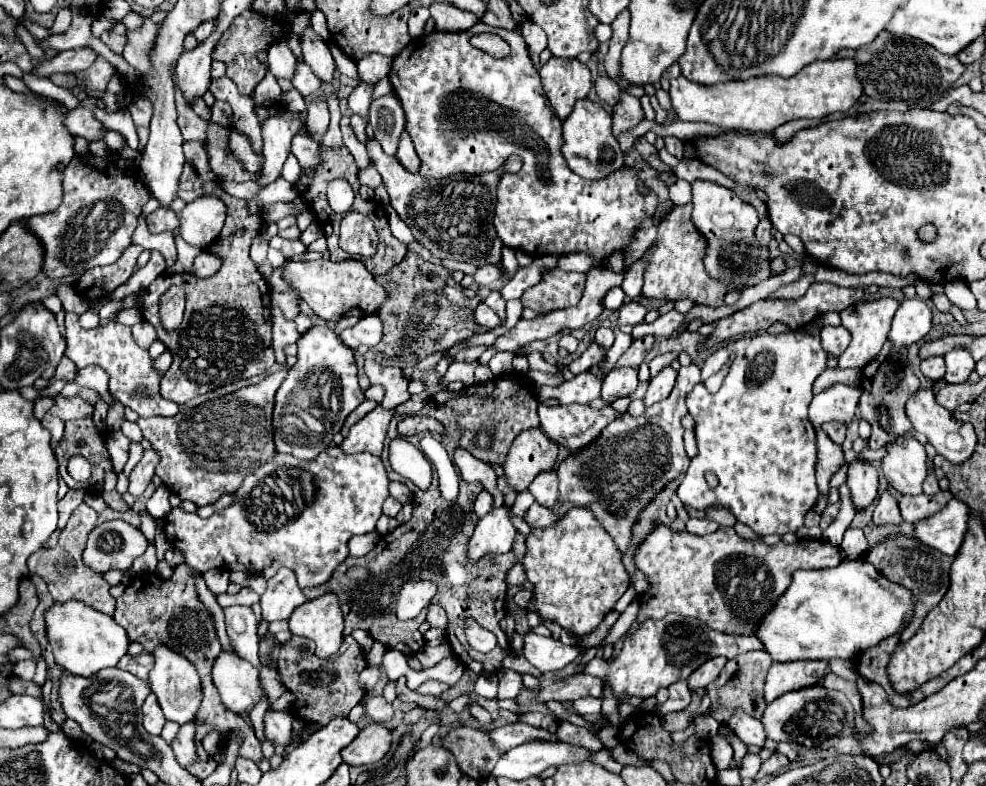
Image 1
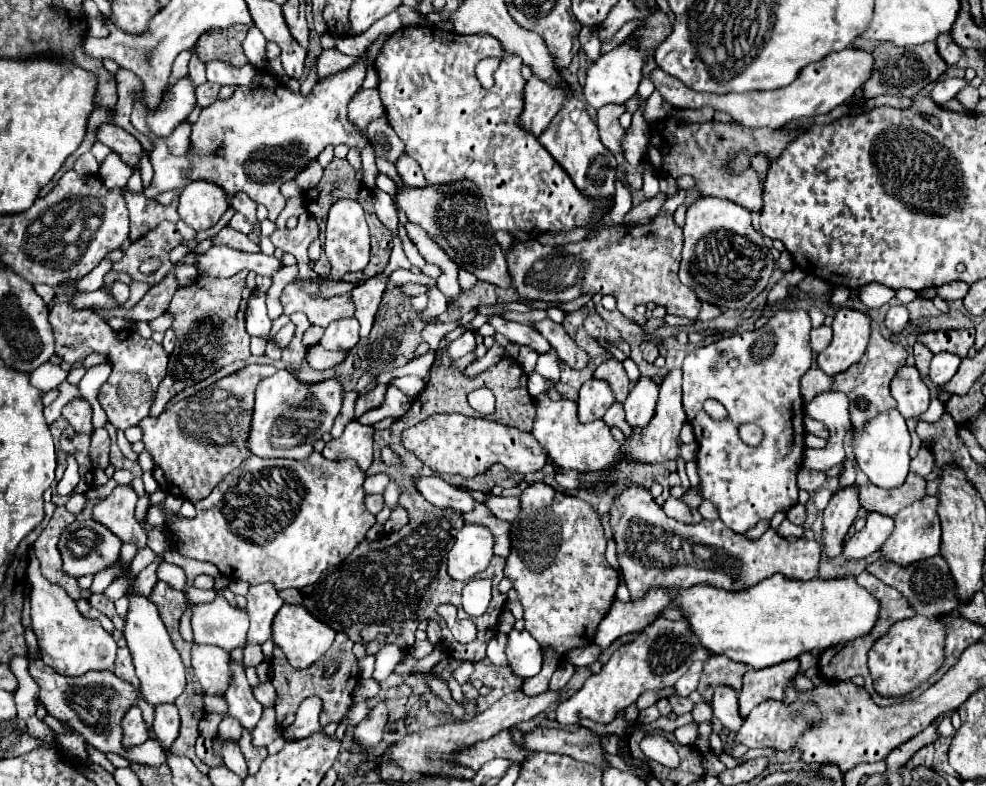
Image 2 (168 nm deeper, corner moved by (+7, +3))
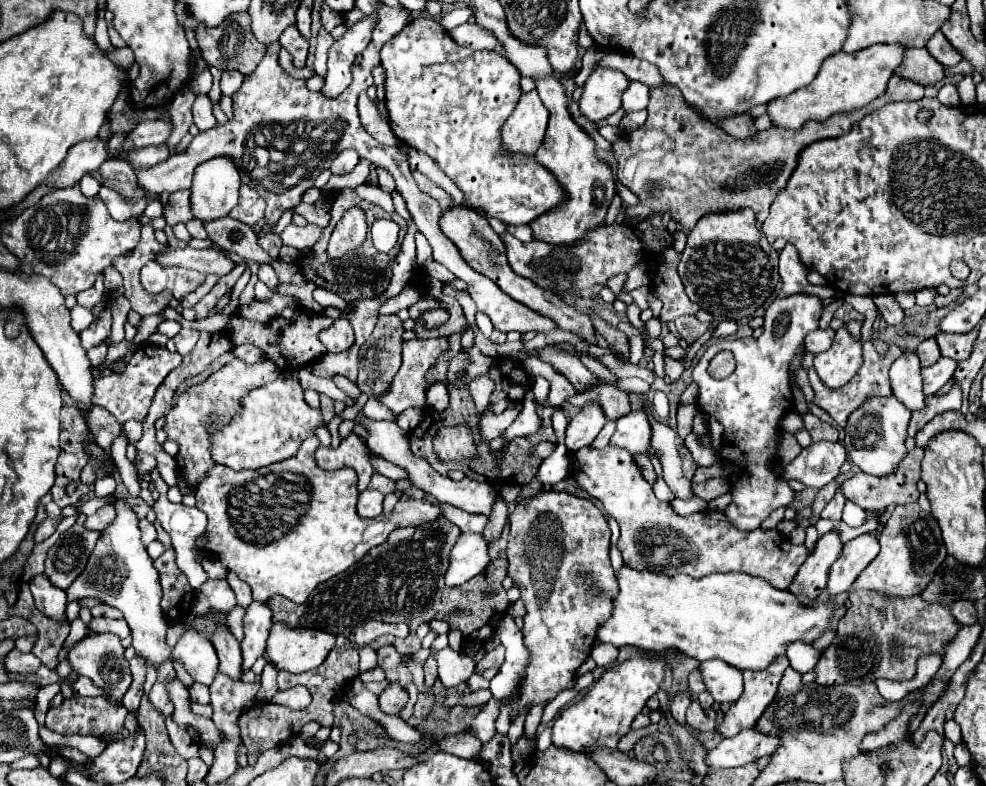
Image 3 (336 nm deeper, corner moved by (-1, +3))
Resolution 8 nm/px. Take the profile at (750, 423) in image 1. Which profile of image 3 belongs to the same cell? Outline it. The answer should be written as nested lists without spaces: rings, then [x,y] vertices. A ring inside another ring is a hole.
[[[794,294],[794,296],[788,296],[788,298],[784,298],[784,300],[774,300],[772,304],[770,304],[770,308],[766,310],[766,314],[764,314],[764,332],[762,332],[762,336],[760,338],[754,338],[754,336],[748,336],[748,338],[738,338],[738,340],[720,340],[720,342],[716,342],[716,344],[712,344],[708,350],[710,350],[710,354],[714,354],[714,352],[720,352],[720,350],[730,350],[732,354],[734,354],[734,358],[736,358],[736,370],[728,376],[728,378],[724,378],[724,380],[714,380],[708,372],[706,372],[706,368],[708,368],[708,364],[710,364],[710,360],[714,358],[714,356],[708,356],[708,350],[702,354],[702,358],[698,360],[698,364],[692,368],[692,380],[698,384],[698,406],[700,406],[700,410],[704,410],[704,414],[706,414],[706,418],[708,418],[708,430],[710,430],[710,442],[712,442],[712,448],[718,452],[718,460],[722,462],[722,464],[726,464],[726,466],[730,466],[732,468],[732,476],[730,476],[730,494],[732,494],[732,502],[730,502],[730,506],[724,510],[724,514],[728,516],[728,520],[738,528],[738,530],[744,530],[744,532],[750,532],[750,530],[756,530],[756,528],[760,528],[760,524],[776,510],[776,508],[780,508],[780,506],[788,506],[792,500],[794,500],[794,490],[788,486],[788,480],[784,480],[784,478],[780,478],[778,474],[776,474],[776,470],[772,468],[772,462],[776,460],[776,448],[778,448],[778,426],[780,426],[780,420],[782,420],[782,416],[786,414],[786,412],[792,412],[792,408],[794,408],[794,398],[792,398],[792,388],[790,388],[790,382],[788,382],[788,368],[790,368],[790,362],[796,358],[796,356],[804,356],[806,354],[806,348],[804,348],[804,338],[806,338],[806,334],[808,332],[812,332],[812,330],[818,330],[818,320],[820,320],[820,314],[822,314],[822,300],[820,298],[816,298],[816,296],[806,296],[806,294]],[[736,434],[740,436],[740,458],[736,458],[734,456],[734,452],[722,452],[722,448],[724,448],[724,444],[730,444],[732,446],[732,450],[736,450]]]

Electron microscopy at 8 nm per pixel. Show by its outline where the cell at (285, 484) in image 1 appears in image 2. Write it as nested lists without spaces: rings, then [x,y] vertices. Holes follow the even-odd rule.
[[[312,452],[302,462],[250,456],[240,468],[232,470],[208,498],[194,504],[194,520],[178,520],[168,526],[170,540],[182,556],[212,562],[230,578],[234,576],[248,584],[272,582],[276,590],[304,588],[314,584],[326,568],[336,566],[350,556],[374,526],[374,514],[364,508],[364,478],[366,474],[354,460],[332,462],[318,452]]]

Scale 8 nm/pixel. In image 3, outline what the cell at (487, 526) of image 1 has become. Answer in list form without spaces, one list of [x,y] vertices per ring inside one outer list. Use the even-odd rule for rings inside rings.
[[[460,534],[450,554],[450,568],[446,572],[448,586],[460,586],[472,576],[486,570],[490,562],[490,542],[482,534]]]

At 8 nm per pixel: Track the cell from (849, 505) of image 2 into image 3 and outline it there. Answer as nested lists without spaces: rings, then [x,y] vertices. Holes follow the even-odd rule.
[[[830,530],[824,534],[818,542],[810,558],[800,566],[794,582],[790,584],[790,590],[798,594],[800,602],[814,602],[828,582],[830,566],[838,560],[842,552],[842,540],[838,530]]]

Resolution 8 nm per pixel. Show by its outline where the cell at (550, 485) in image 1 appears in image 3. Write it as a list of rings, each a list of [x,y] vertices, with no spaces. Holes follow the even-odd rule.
[[[540,490],[536,496],[516,504],[516,510],[510,514],[510,526],[510,540],[506,548],[506,558],[510,562],[508,576],[520,588],[520,598],[526,604],[522,632],[526,638],[526,646],[530,646],[532,652],[530,666],[520,686],[520,700],[512,710],[512,716],[516,716],[524,706],[550,702],[560,690],[574,686],[574,676],[584,660],[590,656],[598,626],[602,626],[612,616],[612,602],[618,594],[618,582],[608,558],[608,520],[600,512],[600,508],[592,504],[592,500],[584,500],[568,492]]]

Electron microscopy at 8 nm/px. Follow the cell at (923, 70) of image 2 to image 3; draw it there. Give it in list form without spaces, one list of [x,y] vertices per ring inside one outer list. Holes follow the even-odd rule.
[[[906,48],[904,60],[894,74],[918,82],[922,86],[928,86],[944,78],[944,66],[936,58],[932,58],[926,48]]]

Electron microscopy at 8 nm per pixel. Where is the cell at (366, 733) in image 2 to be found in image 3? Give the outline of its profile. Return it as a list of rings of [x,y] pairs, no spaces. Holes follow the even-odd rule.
[[[390,684],[382,694],[380,694],[380,710],[384,714],[392,714],[398,716],[400,710],[406,706],[408,702],[408,692],[404,688],[400,688],[398,684]]]

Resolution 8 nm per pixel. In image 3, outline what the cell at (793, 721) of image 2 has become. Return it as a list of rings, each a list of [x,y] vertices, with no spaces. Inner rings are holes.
[[[756,728],[742,730],[742,734],[726,738],[716,748],[712,748],[706,756],[706,762],[708,762],[710,770],[744,766],[762,756],[774,754],[778,750],[780,742],[782,740],[778,736],[770,736]]]

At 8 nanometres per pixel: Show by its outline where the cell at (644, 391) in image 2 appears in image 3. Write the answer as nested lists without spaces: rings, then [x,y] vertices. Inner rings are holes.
[[[638,408],[618,418],[618,426],[614,436],[610,438],[610,444],[626,448],[632,454],[638,454],[638,452],[646,452],[650,438],[652,438],[652,428],[648,414],[644,408]]]

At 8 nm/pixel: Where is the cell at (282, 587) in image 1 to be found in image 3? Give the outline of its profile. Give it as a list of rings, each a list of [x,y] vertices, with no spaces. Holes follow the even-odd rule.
[[[254,600],[246,608],[246,616],[244,616],[244,640],[240,642],[244,656],[242,670],[252,668],[256,658],[266,652],[266,640],[270,628],[272,628],[272,610],[268,608],[266,602]]]

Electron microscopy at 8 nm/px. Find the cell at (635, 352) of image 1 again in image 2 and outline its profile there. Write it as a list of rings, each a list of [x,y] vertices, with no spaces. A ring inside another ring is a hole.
[[[610,358],[610,360],[602,362],[594,370],[594,378],[608,382],[608,386],[614,392],[616,402],[622,404],[626,400],[626,394],[628,394],[628,376],[626,376],[626,372],[622,368],[622,362],[618,362],[616,358]]]

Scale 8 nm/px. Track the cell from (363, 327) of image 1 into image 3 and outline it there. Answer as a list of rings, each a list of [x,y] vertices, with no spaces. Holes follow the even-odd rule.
[[[336,320],[330,328],[320,334],[320,342],[326,346],[326,352],[340,354],[354,344],[354,330],[348,320]]]

